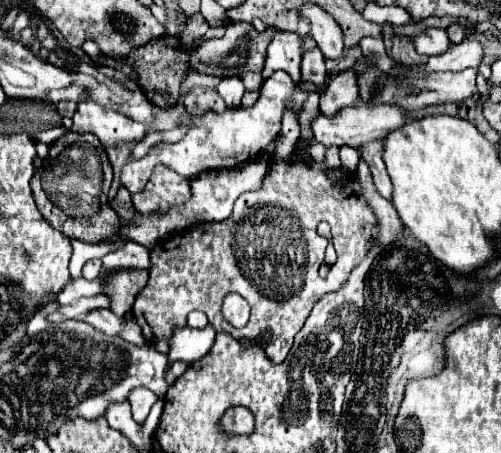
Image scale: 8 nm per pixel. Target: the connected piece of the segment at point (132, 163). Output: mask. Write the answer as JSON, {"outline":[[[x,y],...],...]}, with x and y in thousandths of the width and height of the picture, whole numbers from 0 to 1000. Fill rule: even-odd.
{"outline":[[[555,155],[547,159],[539,172],[527,177],[523,185],[523,208],[515,216],[515,225],[503,238],[451,238],[443,252],[431,247],[407,247],[399,256],[379,256],[379,252],[363,252],[359,274],[383,274],[383,283],[371,291],[371,300],[359,313],[315,313],[287,349],[267,353],[255,349],[255,358],[244,371],[240,384],[240,402],[244,411],[255,415],[259,428],[283,424],[283,415],[291,411],[303,371],[323,362],[347,380],[355,380],[359,389],[395,389],[399,380],[411,375],[435,375],[435,371],[467,371],[467,362],[483,362],[491,353],[503,353],[507,344],[519,344],[519,336],[551,305],[555,287],[559,287],[559,265],[563,265],[563,247],[567,247],[567,216],[571,212],[587,212],[587,247],[599,247],[603,225],[615,216],[615,203],[603,203],[587,190],[583,172]]]}

